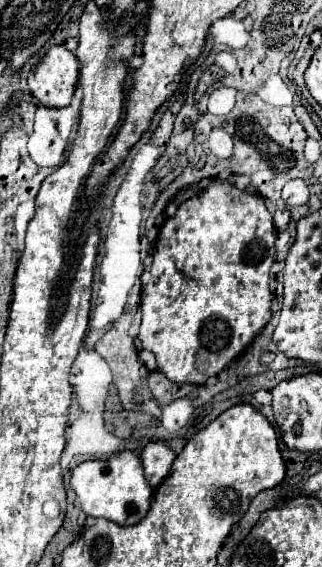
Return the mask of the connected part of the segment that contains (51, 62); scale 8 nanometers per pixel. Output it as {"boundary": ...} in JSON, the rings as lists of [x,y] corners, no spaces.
{"boundary":[[[65,45],[47,51],[35,73],[29,77],[29,89],[41,105],[67,107],[79,79],[79,61]]]}

